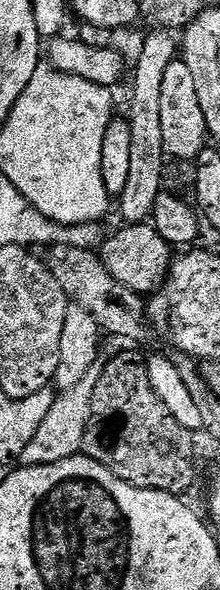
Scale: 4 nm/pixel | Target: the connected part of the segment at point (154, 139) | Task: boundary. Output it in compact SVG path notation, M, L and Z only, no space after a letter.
M153 29L146 34L143 53L132 68L133 104L129 107L127 118L131 125L131 165L127 185L119 196L121 215L126 224L144 223L153 214L155 197L163 190L161 182L165 179L167 156L163 145L163 125L161 123L161 94L163 94L163 73L179 55L179 39L172 30Z

